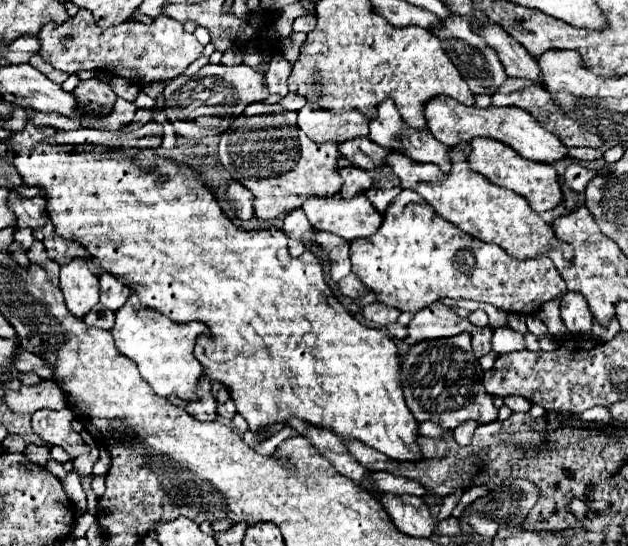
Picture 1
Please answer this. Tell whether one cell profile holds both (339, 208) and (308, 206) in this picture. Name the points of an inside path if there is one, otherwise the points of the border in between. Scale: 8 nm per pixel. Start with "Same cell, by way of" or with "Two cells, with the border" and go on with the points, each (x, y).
Same cell, by way of (323, 211)

